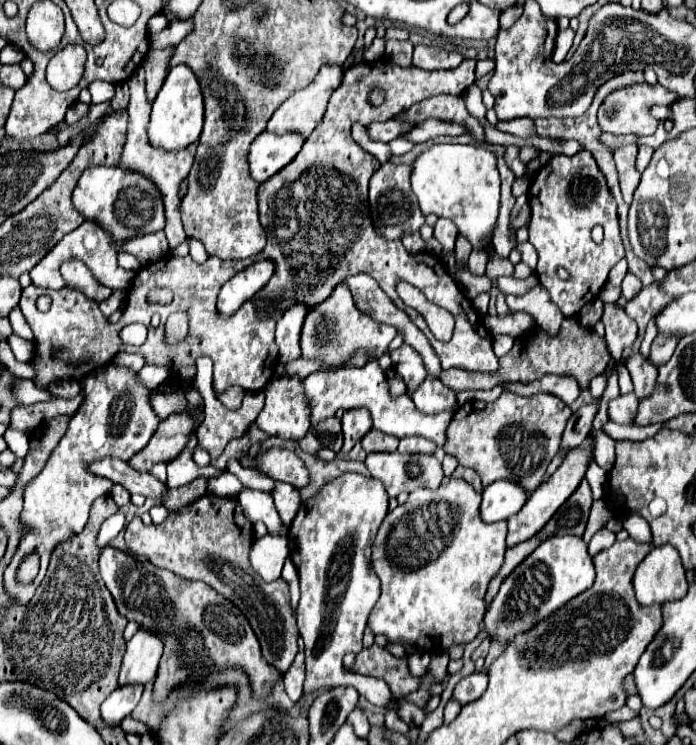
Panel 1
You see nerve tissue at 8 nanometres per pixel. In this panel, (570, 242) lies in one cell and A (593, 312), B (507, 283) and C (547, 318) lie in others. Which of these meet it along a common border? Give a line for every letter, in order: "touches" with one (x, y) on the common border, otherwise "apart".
A: touches (584, 305)
B: touches (536, 276)
C: touches (552, 299)

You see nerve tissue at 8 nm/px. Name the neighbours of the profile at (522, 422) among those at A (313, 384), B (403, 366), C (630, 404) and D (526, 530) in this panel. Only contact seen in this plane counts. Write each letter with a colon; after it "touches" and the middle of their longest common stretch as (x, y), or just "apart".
A: touches (447, 427)
B: apart
C: apart
D: touches (536, 488)

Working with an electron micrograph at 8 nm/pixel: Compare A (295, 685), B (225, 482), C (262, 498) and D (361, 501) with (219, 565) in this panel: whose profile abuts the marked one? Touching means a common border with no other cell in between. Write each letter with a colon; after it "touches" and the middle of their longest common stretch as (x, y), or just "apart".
A: touches (291, 665)
B: touches (219, 495)
C: touches (244, 511)
D: touches (297, 625)

